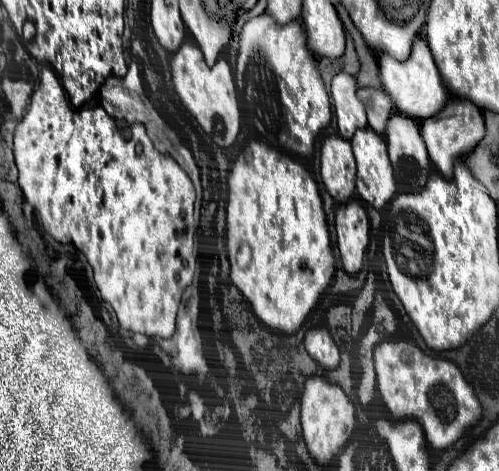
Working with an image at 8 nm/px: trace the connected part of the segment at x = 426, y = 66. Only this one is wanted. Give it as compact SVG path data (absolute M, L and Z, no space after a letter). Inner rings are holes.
M421 37L413 41L413 53L407 61L397 61L389 57L387 53L379 55L379 71L381 71L381 83L383 89L391 95L395 107L399 113L413 117L415 121L425 121L425 117L433 117L433 113L441 111L447 101L447 91L443 87L443 81L437 73L433 55L429 53L429 47Z

